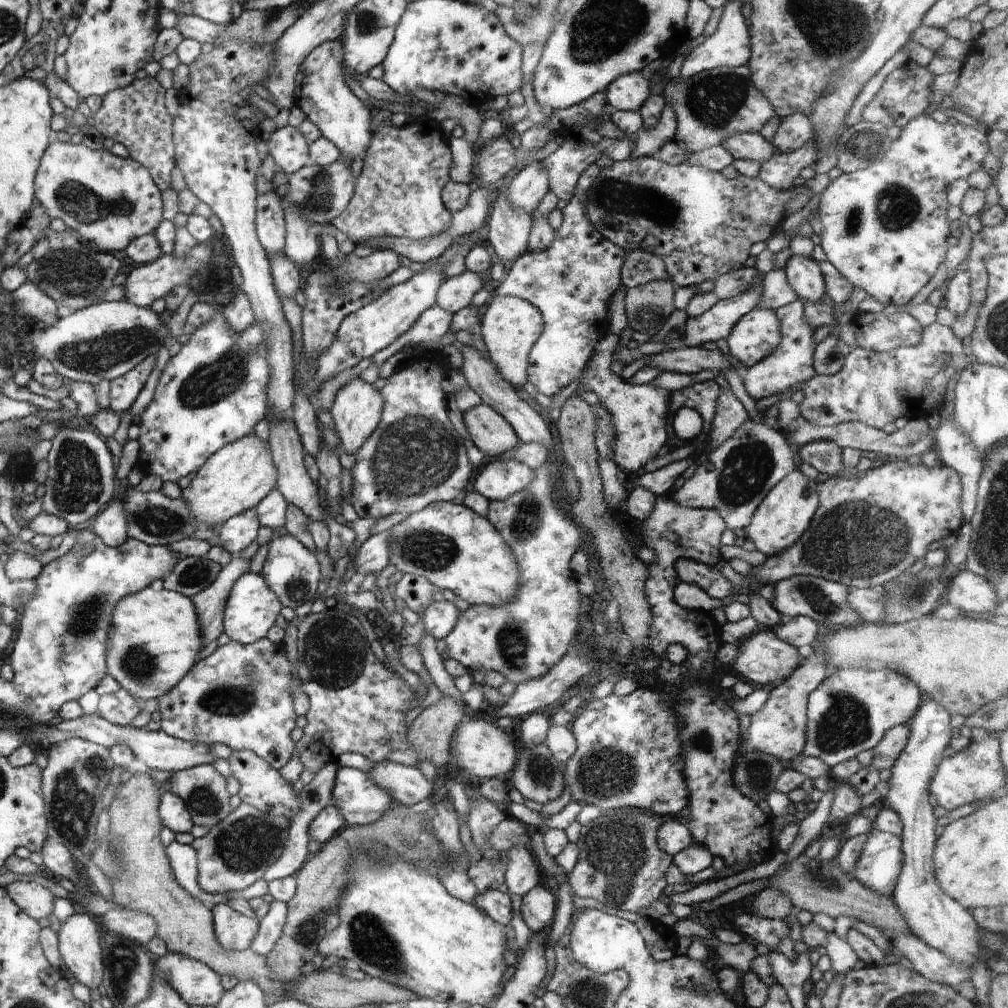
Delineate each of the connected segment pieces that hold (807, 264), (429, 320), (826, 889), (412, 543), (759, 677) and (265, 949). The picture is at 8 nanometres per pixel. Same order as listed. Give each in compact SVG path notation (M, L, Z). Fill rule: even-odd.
M793 254L783 270L801 302L804 302L804 299L816 302L824 296L825 280L818 262L813 258Z
M438 305L431 306L425 310L416 322L404 333L401 334L390 346L383 348L372 357L373 365L370 365L364 372L359 374L362 380L371 385L378 380L378 368L388 360L390 356L396 354L399 350L409 345L419 345L420 343L428 345L429 350L442 351L440 345L442 336L450 331L450 323L453 314L442 310Z
M802 853L780 873L776 879L772 878L771 886L788 895L796 908L808 910L812 914L824 913L835 919L839 916L860 918L882 931L890 940L898 933L912 933L902 914L899 914L899 908L892 896L887 897L867 889L854 875L842 872L836 860L820 864L818 856L810 860Z
M436 501L389 529L390 565L420 575L440 590L452 590L470 605L505 605L519 585L511 548L487 518L458 502Z
M760 628L739 645L733 666L736 672L744 676L743 678L747 678L748 682L774 686L788 678L798 668L800 662L802 657L799 655L799 649L782 642L772 630Z
M273 901L264 918L259 919L259 931L248 949L266 956L277 944L287 921L287 903Z

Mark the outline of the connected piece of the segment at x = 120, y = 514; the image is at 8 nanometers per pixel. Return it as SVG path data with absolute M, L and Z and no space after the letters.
M112 500L88 526L102 539L102 542L109 547L117 547L128 540L127 522L122 502Z

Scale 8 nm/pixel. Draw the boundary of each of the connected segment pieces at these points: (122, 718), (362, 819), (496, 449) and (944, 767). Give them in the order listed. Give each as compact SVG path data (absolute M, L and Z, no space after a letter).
M120 688L115 693L100 696L97 710L108 722L125 727L140 712L140 706L137 698Z
M339 766L331 800L343 816L345 826L360 826L376 822L390 808L393 798L387 790L378 786L368 773L352 767Z
M487 404L469 407L462 418L471 441L490 458L498 458L520 441L510 423Z
M989 734L980 742L971 741L964 750L956 752L954 756L944 757L940 761L929 788L938 805L950 812L964 804L992 798L992 794L1006 784L1004 777L1006 772L1000 756L999 735Z

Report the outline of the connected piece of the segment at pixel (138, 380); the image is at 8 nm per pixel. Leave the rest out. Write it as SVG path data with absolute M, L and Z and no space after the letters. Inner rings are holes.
M155 352L154 356L142 359L140 364L129 370L128 373L110 381L109 409L111 411L122 416L126 410L130 409L136 396L140 394L142 386L148 380L150 372L154 370L156 358L157 353Z

